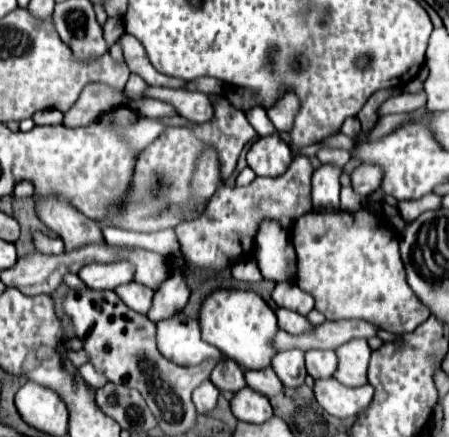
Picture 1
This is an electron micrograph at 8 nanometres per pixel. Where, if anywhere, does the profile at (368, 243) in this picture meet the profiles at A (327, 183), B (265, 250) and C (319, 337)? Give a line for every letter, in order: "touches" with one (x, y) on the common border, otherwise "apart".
A: touches (325, 213)
B: touches (296, 255)
C: touches (357, 318)

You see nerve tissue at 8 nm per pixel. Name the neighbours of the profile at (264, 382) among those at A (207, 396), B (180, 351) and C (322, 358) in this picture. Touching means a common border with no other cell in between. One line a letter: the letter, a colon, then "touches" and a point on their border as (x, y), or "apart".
A: apart
B: apart
C: apart

